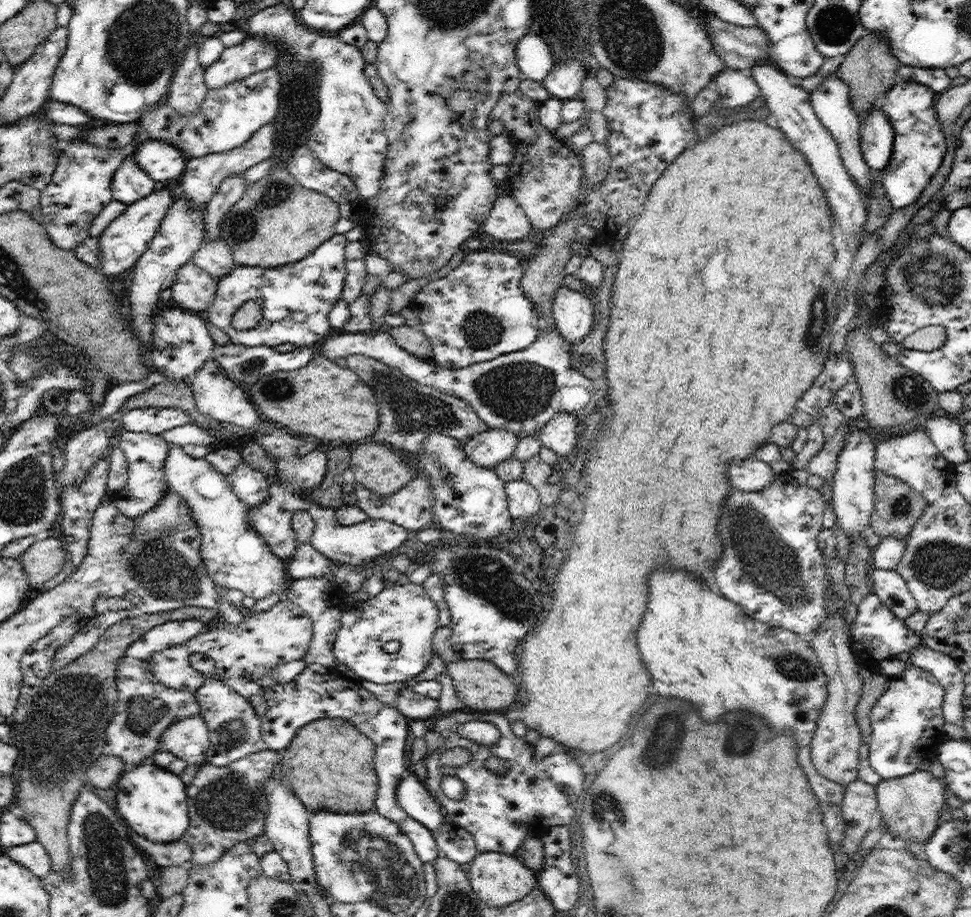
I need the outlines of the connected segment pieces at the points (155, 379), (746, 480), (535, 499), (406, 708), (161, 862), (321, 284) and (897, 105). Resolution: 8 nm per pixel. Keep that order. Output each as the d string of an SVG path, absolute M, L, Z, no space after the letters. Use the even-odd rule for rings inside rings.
M153 371L144 380L114 384L108 389L106 400L103 402L100 409L93 413L91 419L94 422L104 421L108 416L119 411L120 408L124 406L126 399L146 391L152 385L165 381L166 378L167 377L161 372Z
M744 459L738 464L730 464L728 476L734 489L743 492L762 491L775 479L774 470L762 460Z
M524 478L505 482L504 490L507 496L508 510L514 519L530 518L543 506L534 485L526 482Z
M412 683L406 684L399 690L395 708L410 720L426 721L435 713L438 713L438 699L423 698L412 687Z
M130 827L127 828L127 833L136 847L141 849L142 854L150 854L161 868L188 865L191 859L190 845L181 838L174 842L152 842L134 832Z
M337 233L297 263L283 264L274 268L235 264L228 276L217 279L216 296L207 312L203 313L205 319L226 332L232 343L243 344L245 347L274 348L285 342L300 347L320 343L330 332L329 312L341 300L347 273L345 269L347 244L345 234ZM248 300L261 305L262 320L252 330L236 330L230 324L232 316Z
M898 80L886 94L881 109L888 117L895 135L892 158L883 171L881 183L893 210L896 211L914 204L924 187L928 186L940 168L947 142L935 111L935 102L939 95L932 89L915 81Z

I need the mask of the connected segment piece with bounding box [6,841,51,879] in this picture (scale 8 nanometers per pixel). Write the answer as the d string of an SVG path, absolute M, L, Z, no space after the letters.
M39 842L19 844L7 848L6 855L18 864L29 868L34 875L43 879L51 871L51 858Z

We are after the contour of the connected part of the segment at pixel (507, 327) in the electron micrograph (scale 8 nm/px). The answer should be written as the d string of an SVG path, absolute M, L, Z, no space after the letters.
M480 249L475 251L468 251L465 253L460 265L452 269L443 278L434 280L425 284L418 292L416 296L409 302L409 306L418 312L420 317L419 329L429 338L433 348L433 358L436 364L439 364L442 368L459 369L466 368L476 362L486 362L492 360L500 355L506 355L510 352L516 352L528 348L531 344L535 343L535 340L539 336L539 312L535 304L522 292L521 278L524 274L526 266L522 266L523 258L518 258L514 255L509 255L508 252L494 251L490 249Z

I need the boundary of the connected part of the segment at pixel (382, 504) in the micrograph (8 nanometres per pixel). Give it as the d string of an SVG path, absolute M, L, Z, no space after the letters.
M416 476L408 481L400 491L388 497L380 497L376 493L369 490L362 484L355 484L357 506L366 512L366 516L370 520L382 520L394 523L395 525L404 527L406 530L413 530L415 533L424 526L428 527L435 524L433 516L434 494L430 484L424 476Z

